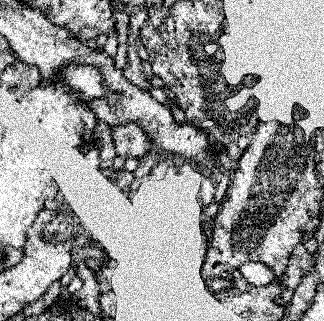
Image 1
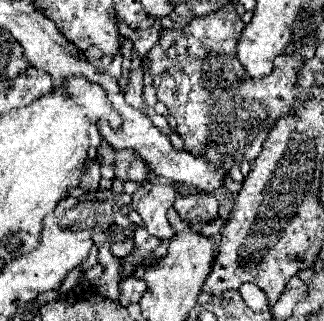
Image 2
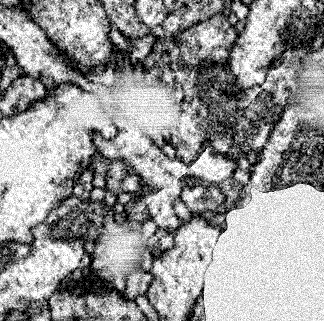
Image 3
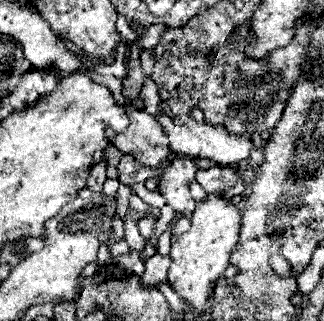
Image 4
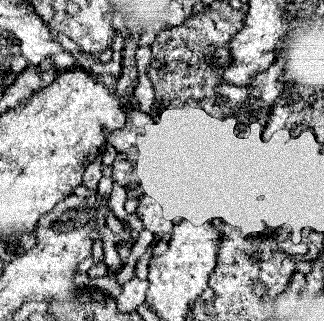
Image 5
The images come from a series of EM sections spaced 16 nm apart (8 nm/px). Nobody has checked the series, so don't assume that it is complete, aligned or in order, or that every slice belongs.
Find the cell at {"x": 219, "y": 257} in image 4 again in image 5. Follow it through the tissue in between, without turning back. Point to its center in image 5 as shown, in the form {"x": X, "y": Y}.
{"x": 177, "y": 278}

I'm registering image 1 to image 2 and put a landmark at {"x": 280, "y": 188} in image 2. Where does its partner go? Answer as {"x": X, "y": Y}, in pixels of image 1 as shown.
{"x": 275, "y": 164}

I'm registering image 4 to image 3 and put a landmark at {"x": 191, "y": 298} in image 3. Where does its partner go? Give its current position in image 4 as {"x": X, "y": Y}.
{"x": 212, "y": 280}

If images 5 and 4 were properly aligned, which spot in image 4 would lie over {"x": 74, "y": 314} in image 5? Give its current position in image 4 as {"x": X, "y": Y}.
{"x": 96, "y": 293}

